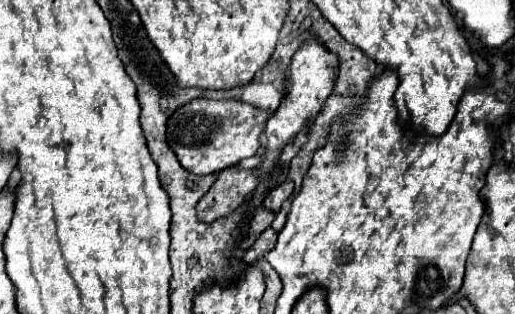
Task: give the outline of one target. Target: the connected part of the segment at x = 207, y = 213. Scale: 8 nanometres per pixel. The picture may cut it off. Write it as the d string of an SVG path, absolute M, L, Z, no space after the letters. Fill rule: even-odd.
M228 167L220 173L210 191L198 201L198 217L204 223L214 223L220 217L236 211L256 189L258 177L250 169Z

